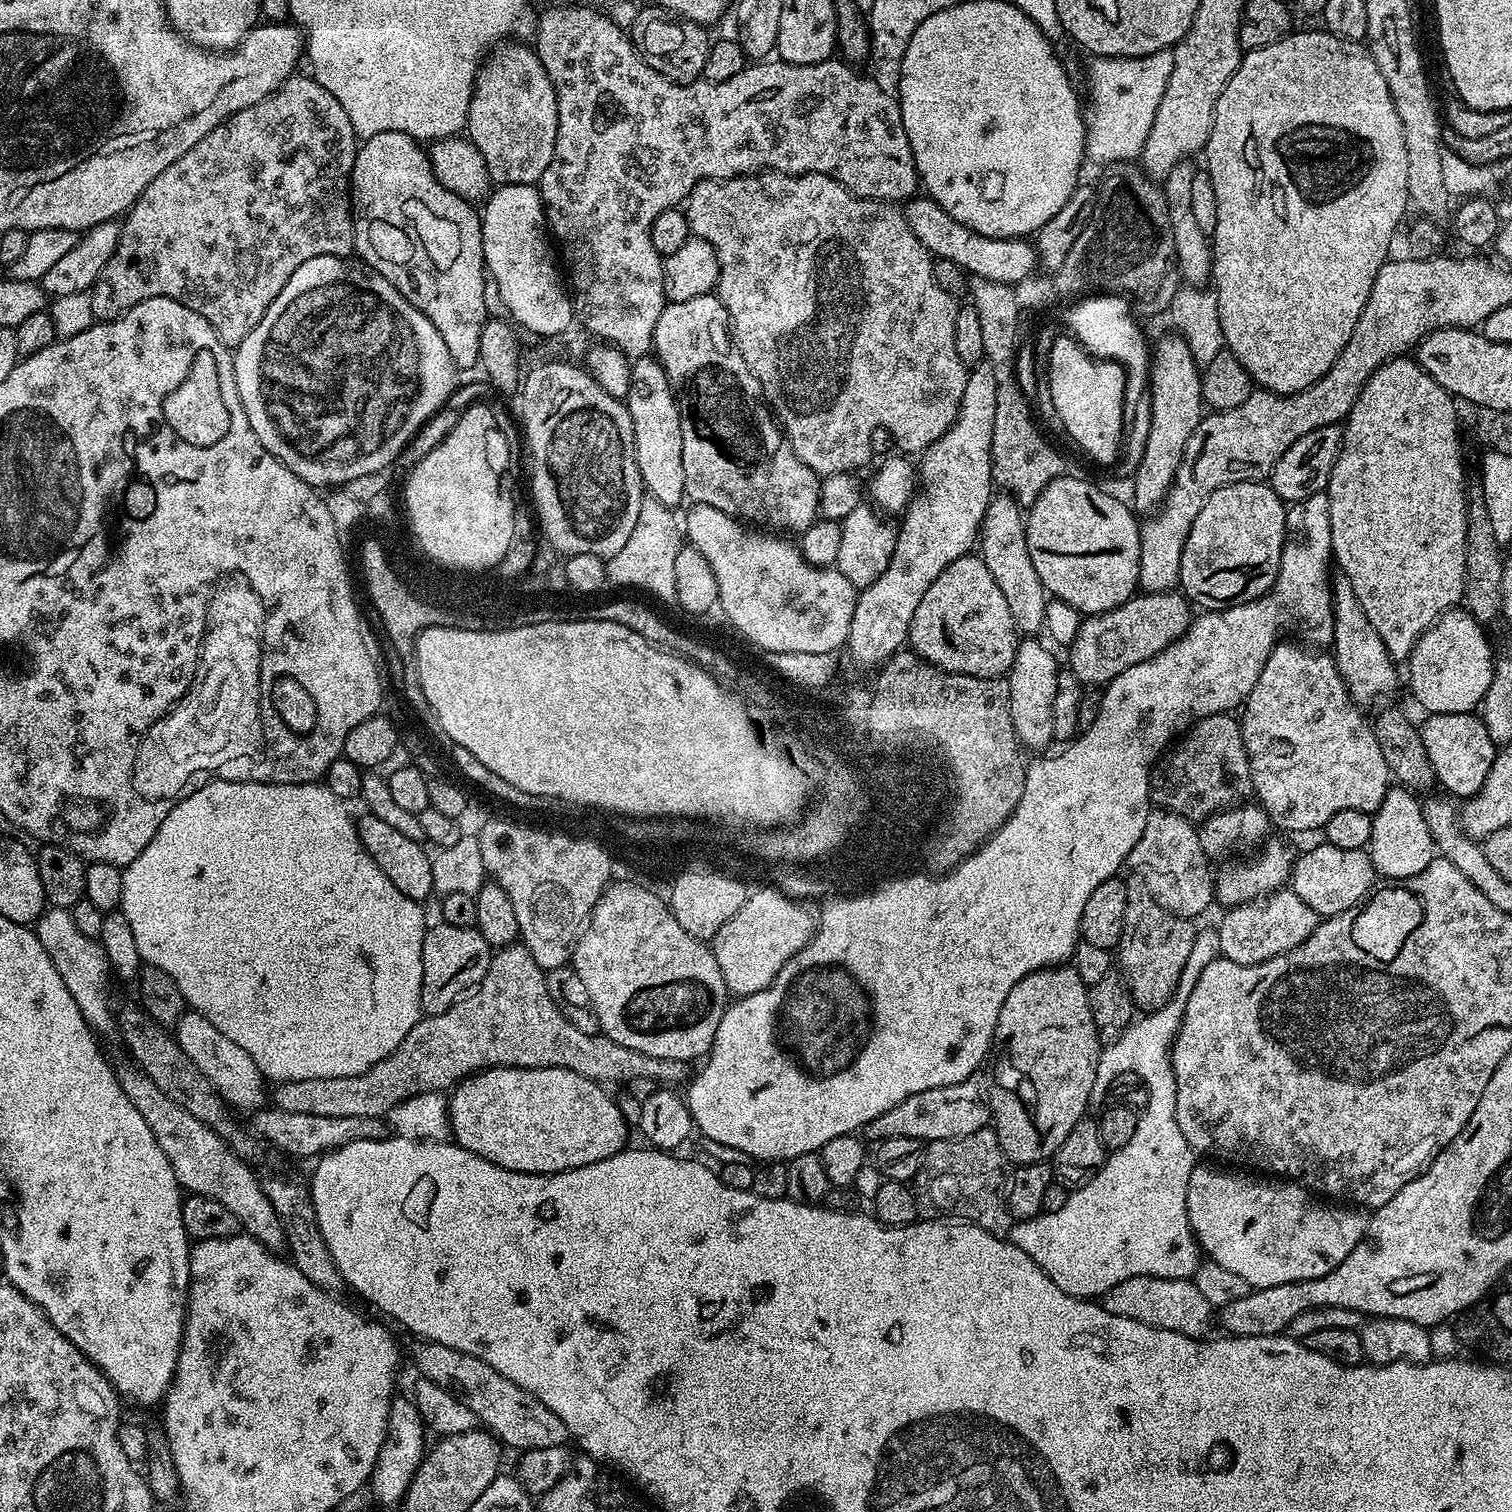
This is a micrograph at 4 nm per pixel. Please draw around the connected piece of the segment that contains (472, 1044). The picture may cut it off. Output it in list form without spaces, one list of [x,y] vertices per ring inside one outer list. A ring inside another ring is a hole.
[[[517,942],[508,945],[506,948],[499,949],[493,955],[490,966],[486,970],[486,974],[481,978],[480,983],[467,993],[463,998],[457,1000],[454,1006],[450,1006],[450,1010],[446,1010],[442,1014],[434,1014],[433,1016],[424,1016],[414,1026],[414,1030],[410,1030],[410,1034],[406,1034],[406,1038],[402,1038],[399,1044],[390,1055],[382,1062],[378,1062],[370,1070],[366,1070],[357,1076],[350,1078],[306,1078],[305,1080],[285,1080],[279,1085],[280,1088],[276,1092],[275,1107],[282,1110],[290,1110],[290,1114],[319,1114],[322,1118],[384,1118],[391,1112],[395,1104],[401,1104],[406,1098],[417,1096],[423,1092],[439,1092],[451,1090],[467,1076],[473,1076],[476,1072],[485,1072],[488,1068],[565,1068],[574,1074],[582,1074],[586,1078],[596,1081],[601,1086],[609,1086],[608,1084],[616,1084],[619,1080],[657,1080],[655,1083],[660,1086],[680,1086],[689,1079],[689,1065],[683,1060],[675,1060],[674,1058],[654,1058],[650,1054],[642,1054],[638,1050],[630,1050],[630,1046],[622,1046],[618,1042],[614,1042],[603,1034],[591,1036],[590,1034],[582,1034],[582,1030],[578,1030],[578,1026],[574,1026],[574,1022],[570,1022],[570,1018],[566,1018],[563,1007],[558,1003],[557,997],[550,989],[548,989],[548,977],[545,969],[538,966],[538,962],[534,962],[534,958],[530,954],[530,950],[524,947],[523,943]]]

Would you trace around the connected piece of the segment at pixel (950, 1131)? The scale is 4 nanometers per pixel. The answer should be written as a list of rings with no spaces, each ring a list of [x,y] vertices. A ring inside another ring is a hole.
[[[976,1078],[963,1080],[950,1086],[938,1086],[934,1090],[922,1090],[922,1094],[906,1098],[898,1106],[894,1106],[894,1110],[886,1110],[886,1114],[869,1122],[867,1139],[879,1142],[890,1138],[914,1138],[921,1142],[931,1142],[962,1138],[966,1134],[974,1134],[974,1130],[989,1127],[990,1113],[986,1092],[978,1081]]]

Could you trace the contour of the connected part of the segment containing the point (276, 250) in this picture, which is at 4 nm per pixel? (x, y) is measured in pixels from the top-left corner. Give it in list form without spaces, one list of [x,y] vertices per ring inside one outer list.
[[[293,74],[286,83],[272,93],[262,102],[254,106],[246,106],[246,110],[238,110],[238,114],[231,116],[229,120],[221,122],[217,128],[210,130],[198,146],[186,150],[174,166],[166,166],[150,186],[142,193],[139,200],[128,209],[120,224],[120,237],[118,246],[114,254],[110,254],[110,262],[102,266],[95,284],[90,289],[92,305],[96,320],[103,322],[106,320],[116,320],[123,312],[130,311],[138,302],[146,302],[150,298],[170,298],[174,302],[182,302],[190,310],[202,314],[210,326],[218,334],[218,338],[229,350],[235,350],[262,322],[266,310],[282,294],[282,286],[290,282],[290,274],[302,266],[302,262],[310,262],[310,258],[322,258],[323,256],[339,256],[348,258],[354,252],[354,213],[352,210],[352,201],[350,199],[350,181],[352,179],[352,167],[356,157],[358,147],[358,137],[354,126],[350,126],[350,117],[346,110],[320,83],[311,75]]]

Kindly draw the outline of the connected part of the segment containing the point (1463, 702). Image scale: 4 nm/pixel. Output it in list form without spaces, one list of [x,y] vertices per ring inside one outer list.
[[[1457,606],[1443,612],[1418,638],[1406,661],[1408,684],[1416,700],[1431,714],[1475,713],[1483,705],[1486,690],[1494,671],[1492,644],[1488,641],[1485,625],[1478,623],[1472,613]]]

